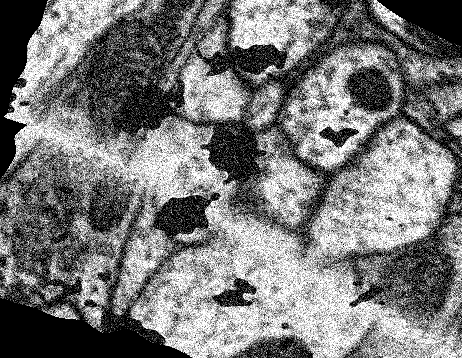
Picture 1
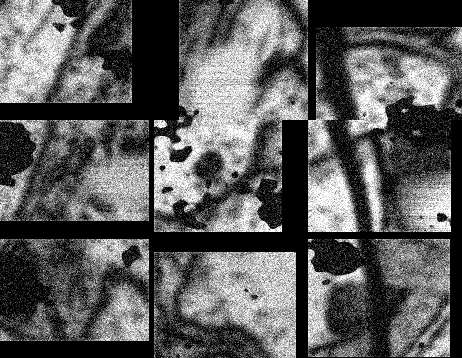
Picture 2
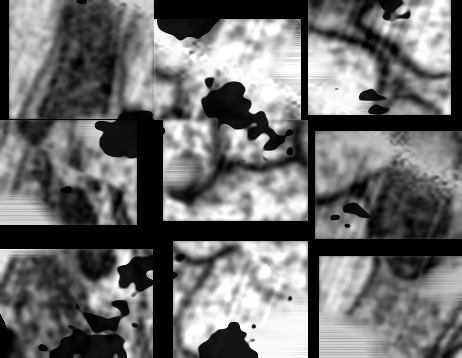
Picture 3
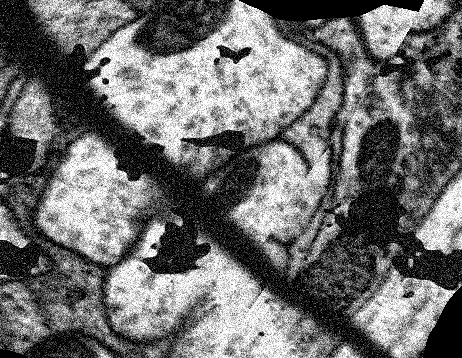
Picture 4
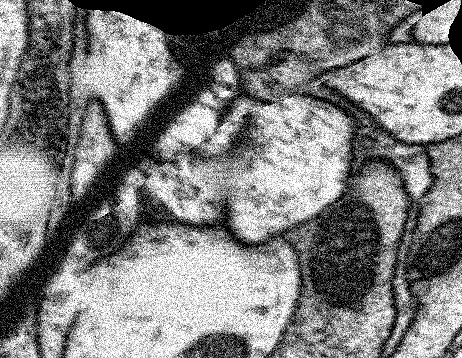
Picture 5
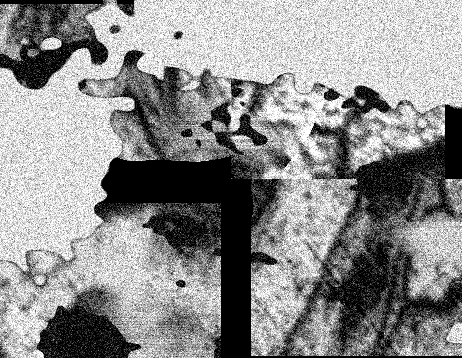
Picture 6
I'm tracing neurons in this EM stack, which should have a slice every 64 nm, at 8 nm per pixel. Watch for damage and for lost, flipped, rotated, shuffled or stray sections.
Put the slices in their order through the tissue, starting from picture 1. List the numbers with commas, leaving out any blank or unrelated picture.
1, 5, 4, 3, 6, 2

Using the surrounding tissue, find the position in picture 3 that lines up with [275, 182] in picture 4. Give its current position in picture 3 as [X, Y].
[183, 211]

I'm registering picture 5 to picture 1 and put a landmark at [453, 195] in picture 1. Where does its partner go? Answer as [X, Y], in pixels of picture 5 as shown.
[349, 153]

